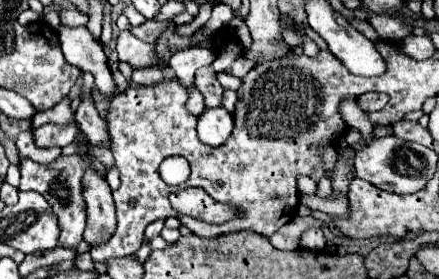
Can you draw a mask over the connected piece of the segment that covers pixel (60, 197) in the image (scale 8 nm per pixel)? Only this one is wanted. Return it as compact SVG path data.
M78 155L58 157L50 167L34 165L32 161L20 163L20 173L22 173L20 191L38 191L42 197L48 199L48 203L54 207L54 213L58 215L60 223L58 241L62 247L76 247L82 241L82 231L86 227L86 205L82 203L82 171L86 171L86 167L100 167L100 171L106 173L104 165L96 157L90 157L88 161Z

